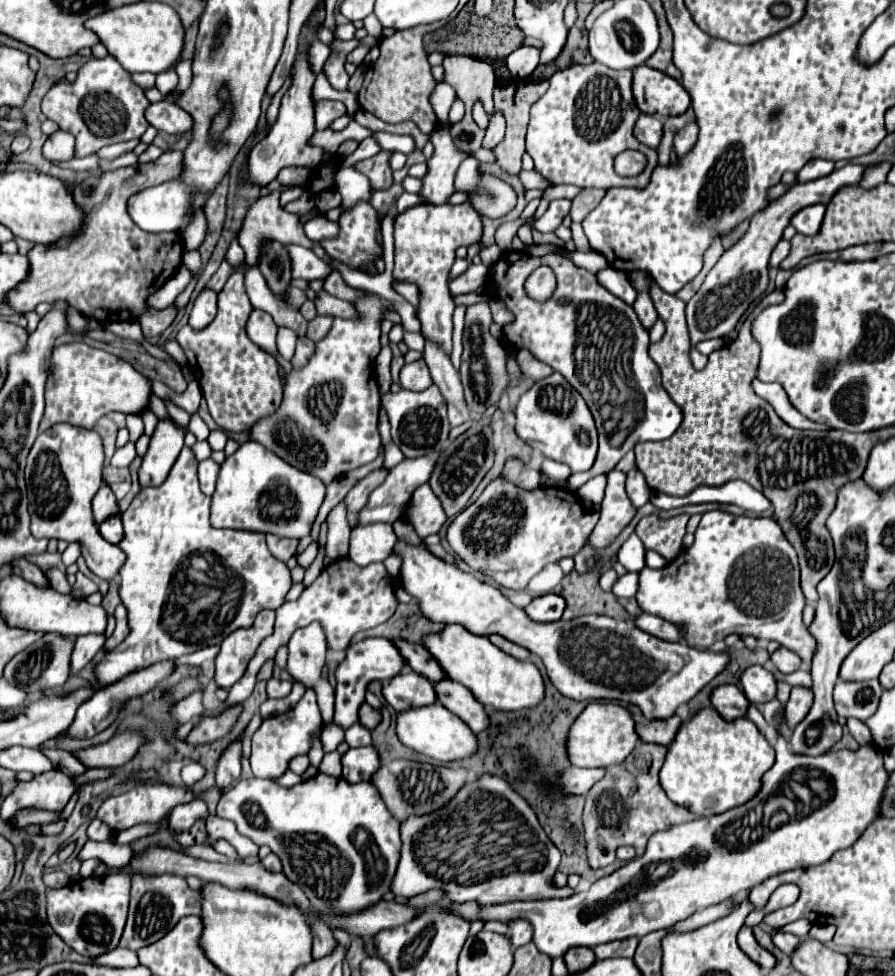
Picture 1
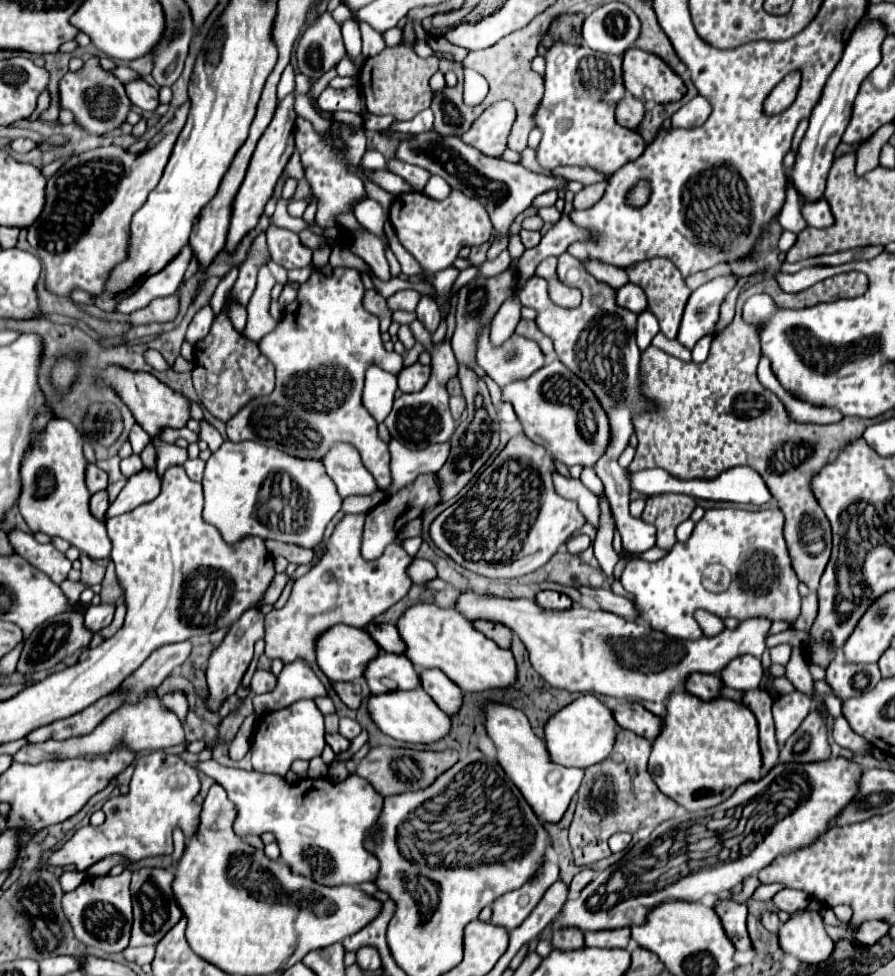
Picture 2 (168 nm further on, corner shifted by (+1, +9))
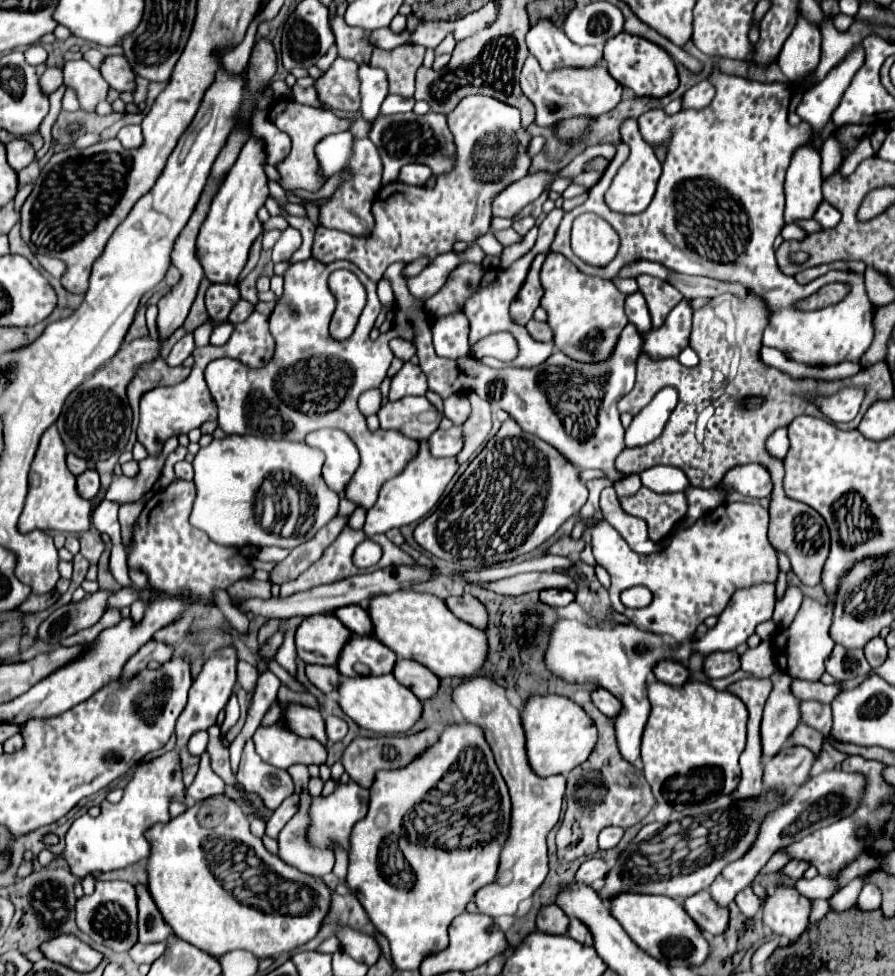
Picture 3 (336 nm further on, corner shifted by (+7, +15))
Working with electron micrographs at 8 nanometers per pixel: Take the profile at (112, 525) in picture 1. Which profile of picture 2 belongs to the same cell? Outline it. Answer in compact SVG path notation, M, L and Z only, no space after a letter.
M102 490L102 494L98 494L98 496L92 496L92 500L90 500L90 510L92 510L92 514L94 514L98 520L102 520L102 522L104 522L104 518L106 518L108 506L110 506L110 502L108 502L106 490Z

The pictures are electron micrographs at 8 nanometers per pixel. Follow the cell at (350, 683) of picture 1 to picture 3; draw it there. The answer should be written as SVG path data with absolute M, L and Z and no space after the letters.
M314 614L296 628L296 652L306 664L334 666L342 644L350 640L350 630L332 614Z

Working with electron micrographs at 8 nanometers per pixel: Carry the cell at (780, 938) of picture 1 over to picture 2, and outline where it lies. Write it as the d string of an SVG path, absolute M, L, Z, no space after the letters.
M764 912L764 914L762 914L762 924L764 924L766 930L770 930L770 932L774 932L774 934L778 934L778 930L780 930L780 926L782 926L782 922L780 922L778 916L776 916L776 912Z

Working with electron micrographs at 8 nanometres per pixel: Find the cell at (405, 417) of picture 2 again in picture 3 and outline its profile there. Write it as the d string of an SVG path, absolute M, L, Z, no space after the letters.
M408 396L406 400L386 402L378 410L378 418L380 428L398 430L412 440L420 440L438 430L442 414L424 396Z

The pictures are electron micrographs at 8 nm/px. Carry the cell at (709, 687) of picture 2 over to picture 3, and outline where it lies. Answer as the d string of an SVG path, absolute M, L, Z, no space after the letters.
M662 660L654 666L654 676L656 676L656 680L660 680L664 684L682 686L688 680L690 672L688 672L686 666L682 666L676 660Z

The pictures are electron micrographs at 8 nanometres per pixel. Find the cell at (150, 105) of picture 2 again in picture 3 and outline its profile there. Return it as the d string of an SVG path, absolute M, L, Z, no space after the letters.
M106 56L100 64L100 74L110 84L110 88L114 88L118 92L132 92L134 90L136 76L124 56Z

